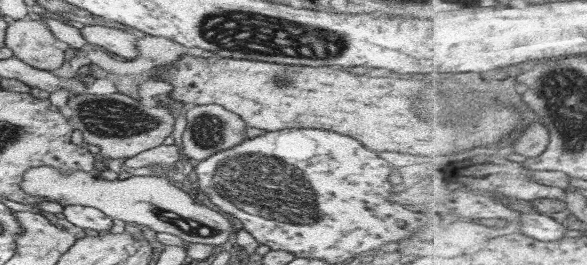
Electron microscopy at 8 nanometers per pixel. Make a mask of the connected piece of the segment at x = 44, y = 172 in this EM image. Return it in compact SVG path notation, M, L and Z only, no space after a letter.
M33 167L23 173L20 188L27 195L45 197L61 206L94 207L111 219L120 219L136 227L145 226L155 234L167 233L183 242L220 246L229 239L231 233L239 231L233 229L233 223L223 215L207 207L193 190L184 189L167 178L157 176L131 176L109 181L99 177L97 172L71 171L69 175L61 175L59 169L53 167Z

